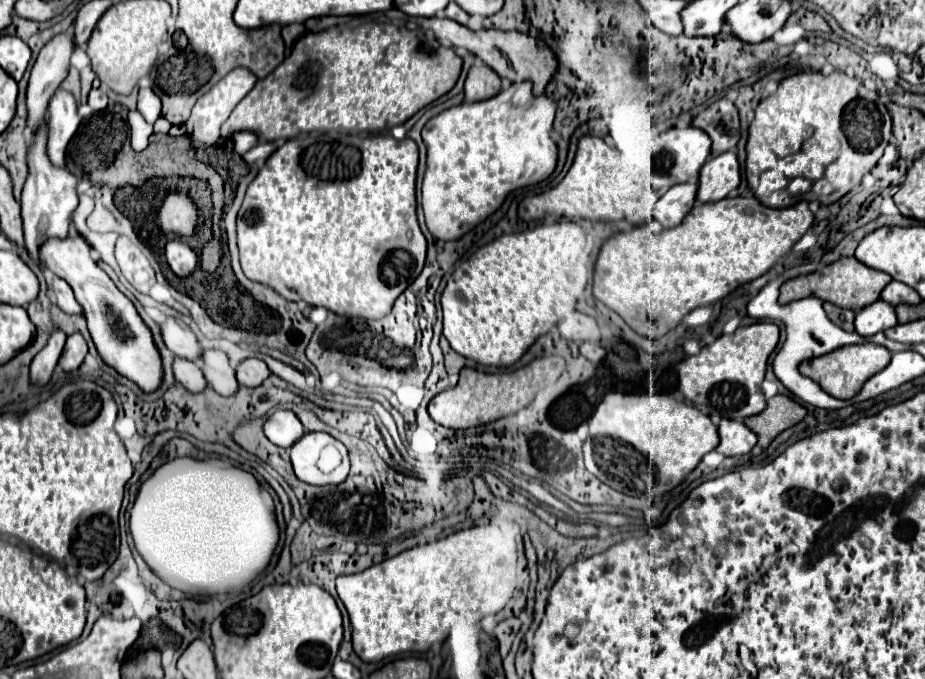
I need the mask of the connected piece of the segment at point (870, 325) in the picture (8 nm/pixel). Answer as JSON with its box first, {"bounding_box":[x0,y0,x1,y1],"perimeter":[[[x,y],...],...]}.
{"bounding_box":[856,300,896,336],"perimeter":[[[876,300],[870,306],[862,308],[856,314],[856,332],[862,336],[872,336],[876,332],[884,332],[890,326],[896,326],[896,312],[894,306],[890,306],[884,300]]]}

